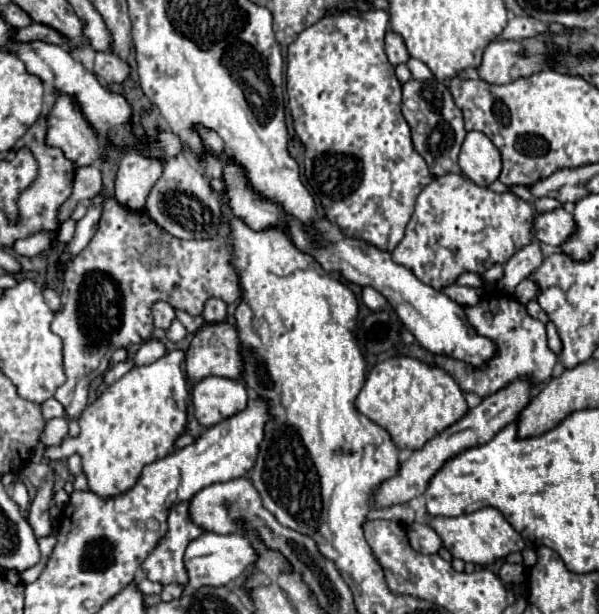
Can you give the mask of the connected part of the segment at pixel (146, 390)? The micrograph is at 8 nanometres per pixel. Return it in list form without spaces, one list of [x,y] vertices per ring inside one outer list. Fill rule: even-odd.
[[[171,350],[153,364],[129,370],[81,414],[81,434],[77,438],[67,436],[61,448],[49,446],[45,456],[63,460],[77,452],[81,456],[89,490],[93,490],[99,498],[115,498],[117,494],[131,490],[141,476],[141,468],[173,454],[175,440],[187,432],[189,394],[181,368],[183,360],[183,350]]]

